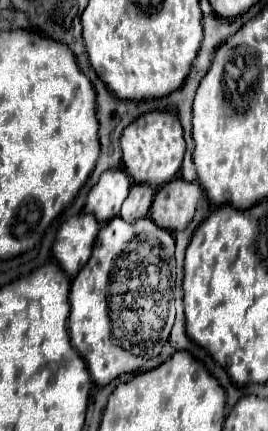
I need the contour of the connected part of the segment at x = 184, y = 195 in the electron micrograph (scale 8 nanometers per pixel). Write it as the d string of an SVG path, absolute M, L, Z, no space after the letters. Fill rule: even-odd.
M174 177L158 189L150 209L150 219L168 231L186 229L186 225L192 221L196 213L200 197L202 189L198 183Z

